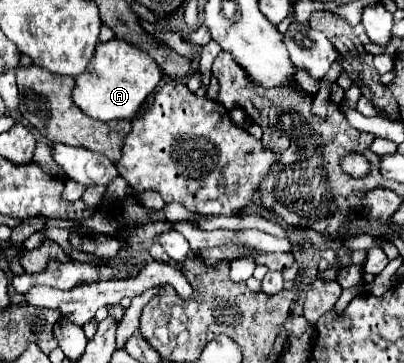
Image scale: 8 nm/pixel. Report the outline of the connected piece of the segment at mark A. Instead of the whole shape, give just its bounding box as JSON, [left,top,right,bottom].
[73,39,161,121]

